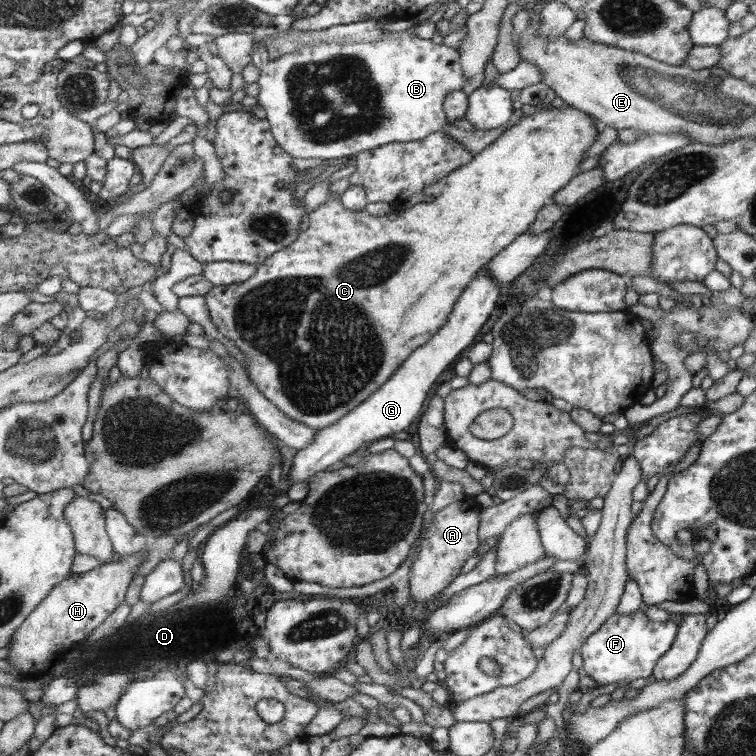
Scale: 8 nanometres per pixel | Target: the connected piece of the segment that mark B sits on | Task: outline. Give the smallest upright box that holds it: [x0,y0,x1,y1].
[251,14,469,158]

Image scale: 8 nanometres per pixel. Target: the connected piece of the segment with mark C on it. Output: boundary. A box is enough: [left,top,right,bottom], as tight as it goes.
[203,103,600,432]

